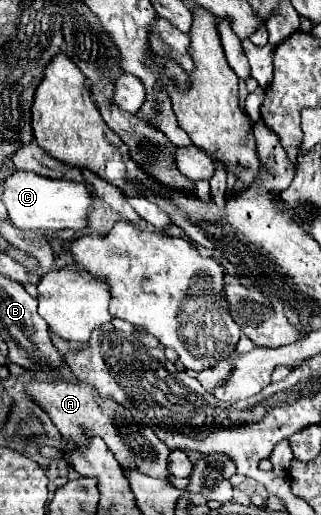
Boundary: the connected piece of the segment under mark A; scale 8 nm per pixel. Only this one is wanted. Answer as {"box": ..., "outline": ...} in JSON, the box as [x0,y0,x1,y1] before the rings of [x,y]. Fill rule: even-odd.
{"box":[26,380,170,480],"outline":[[[64,380],[32,382],[26,386],[26,394],[50,416],[50,420],[64,438],[74,438],[74,442],[84,444],[90,436],[100,436],[106,442],[106,446],[112,450],[112,454],[116,456],[122,468],[138,468],[148,476],[158,476],[168,480],[170,476],[166,464],[166,458],[170,454],[168,446],[158,436],[154,436],[152,428],[148,428],[142,420],[136,420],[132,412],[122,404],[110,400],[108,396],[100,396],[98,392],[94,392],[94,388],[90,388],[84,382],[78,384],[70,384]],[[82,424],[90,428],[90,434],[86,436],[80,434]]]}

